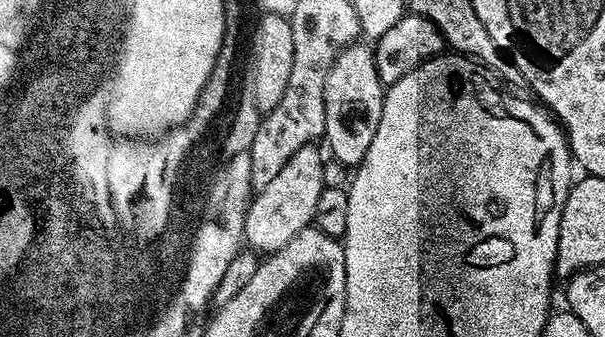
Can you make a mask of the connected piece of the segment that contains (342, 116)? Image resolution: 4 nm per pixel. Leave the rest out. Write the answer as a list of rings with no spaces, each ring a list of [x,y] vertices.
[[[366,42],[349,44],[339,52],[332,70],[328,70],[328,82],[324,82],[324,144],[328,152],[330,147],[329,155],[344,165],[357,166],[368,154],[372,138],[376,138],[383,106],[384,85],[380,74],[376,74],[373,47]]]

